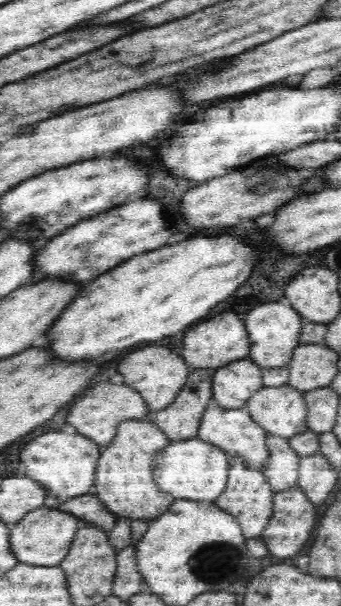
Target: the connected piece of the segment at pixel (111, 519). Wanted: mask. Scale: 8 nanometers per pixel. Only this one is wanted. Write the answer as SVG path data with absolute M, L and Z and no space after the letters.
M94 492L70 497L58 505L57 509L72 514L80 520L83 519L104 532L114 529L118 520L118 517L98 499Z

